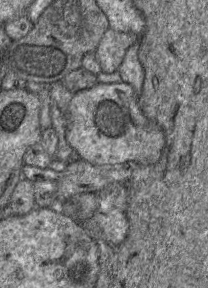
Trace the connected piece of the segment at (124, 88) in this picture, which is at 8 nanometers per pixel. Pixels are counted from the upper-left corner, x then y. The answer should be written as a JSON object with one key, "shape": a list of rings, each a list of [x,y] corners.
{"shape":[[[121,81],[111,84],[97,83],[89,89],[74,93],[68,106],[66,142],[77,158],[93,165],[148,165],[160,158],[165,138],[161,128],[142,113],[133,87]]]}

